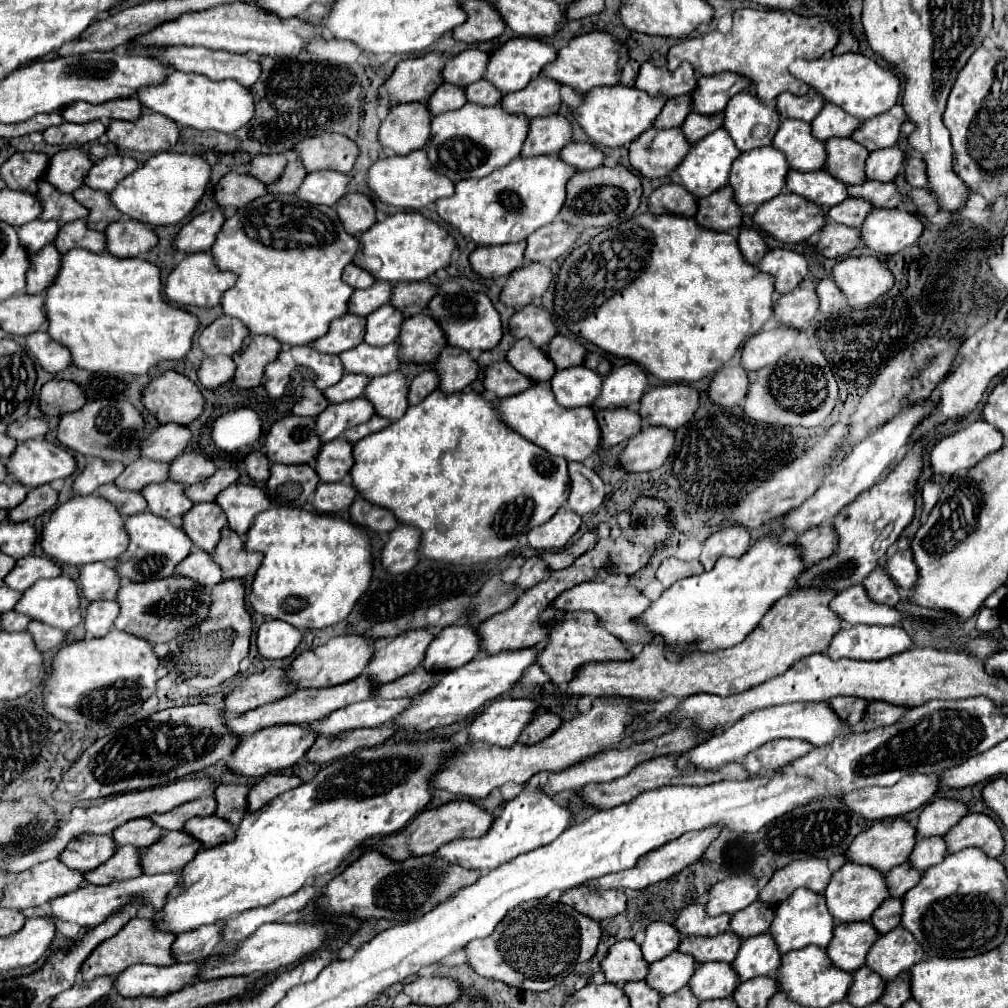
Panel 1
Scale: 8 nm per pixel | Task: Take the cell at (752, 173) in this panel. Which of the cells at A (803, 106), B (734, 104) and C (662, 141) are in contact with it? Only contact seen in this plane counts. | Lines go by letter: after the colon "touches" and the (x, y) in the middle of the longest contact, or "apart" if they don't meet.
A: apart
B: touches (756, 148)
C: apart

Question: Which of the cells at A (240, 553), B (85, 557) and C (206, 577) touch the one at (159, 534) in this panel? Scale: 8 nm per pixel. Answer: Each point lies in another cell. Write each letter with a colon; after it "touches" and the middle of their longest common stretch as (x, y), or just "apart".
A: apart
B: touches (128, 539)
C: touches (183, 559)

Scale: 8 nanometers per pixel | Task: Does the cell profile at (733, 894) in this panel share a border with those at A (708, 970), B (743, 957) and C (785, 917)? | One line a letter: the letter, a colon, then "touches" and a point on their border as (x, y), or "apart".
A: apart
B: apart
C: apart

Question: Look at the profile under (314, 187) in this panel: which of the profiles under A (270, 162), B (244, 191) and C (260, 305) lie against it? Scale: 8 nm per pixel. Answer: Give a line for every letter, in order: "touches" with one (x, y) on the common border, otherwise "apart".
A: apart
B: apart
C: touches (313, 203)

